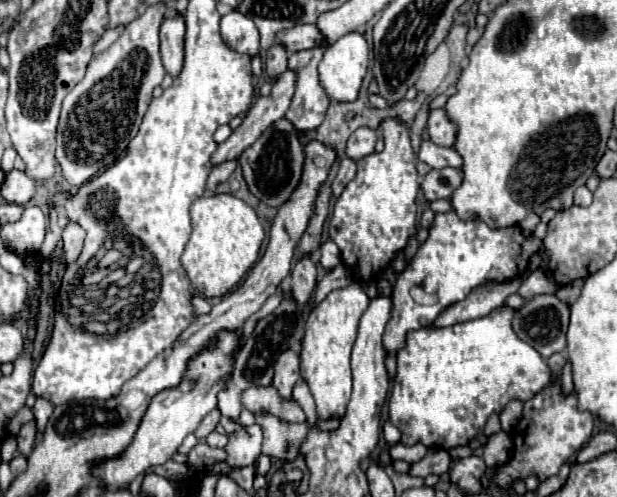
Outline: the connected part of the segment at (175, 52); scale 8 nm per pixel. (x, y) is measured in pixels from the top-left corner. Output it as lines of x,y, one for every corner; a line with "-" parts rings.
184,17
164,19
160,27
160,49
162,49
162,63
168,75
178,77
182,71
182,57
184,57

